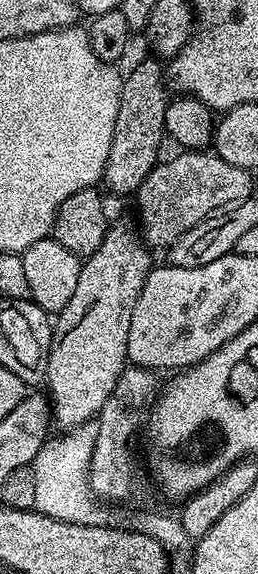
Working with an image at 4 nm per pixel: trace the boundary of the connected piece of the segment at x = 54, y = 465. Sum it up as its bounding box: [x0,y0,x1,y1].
[31,421,193,555]

